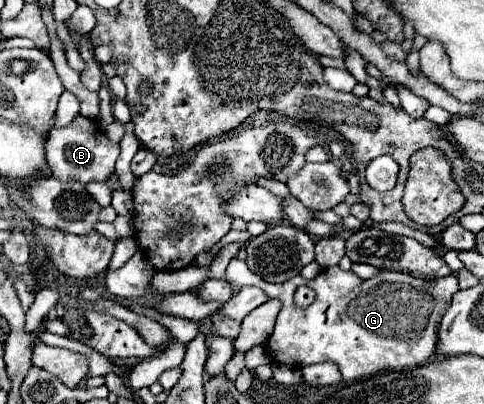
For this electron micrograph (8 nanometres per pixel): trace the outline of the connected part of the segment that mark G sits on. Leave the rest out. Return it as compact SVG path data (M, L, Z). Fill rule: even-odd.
M236 258L230 262L230 282L238 286L258 286L268 298L282 302L274 332L266 342L266 350L274 362L300 368L332 362L348 384L388 370L410 370L434 356L436 328L452 296L458 292L456 276L422 280L412 274L382 270L376 278L360 280L354 272L340 270L340 266L322 270L314 280L294 276L282 284L268 284L258 278L246 262ZM302 284L316 292L308 308L298 308L292 302L294 290Z

